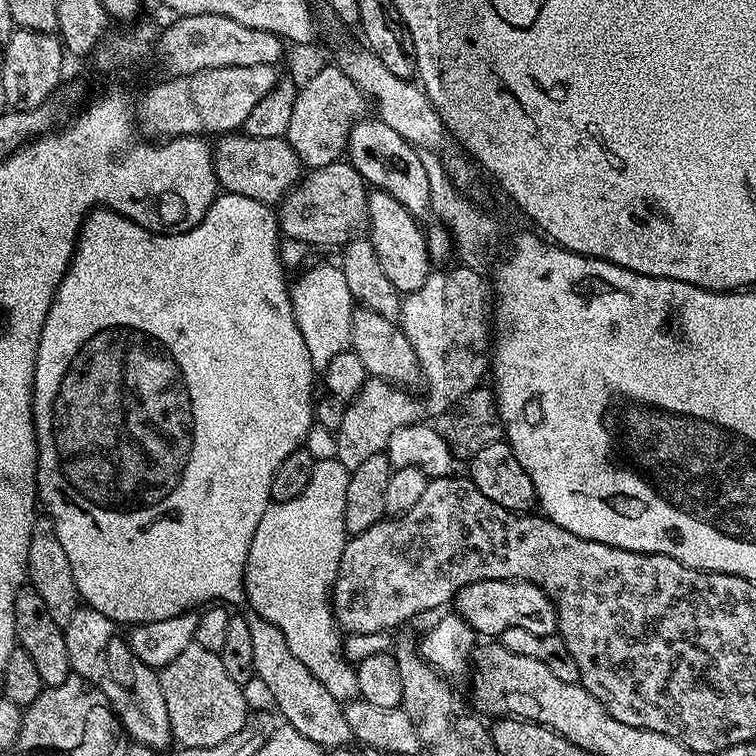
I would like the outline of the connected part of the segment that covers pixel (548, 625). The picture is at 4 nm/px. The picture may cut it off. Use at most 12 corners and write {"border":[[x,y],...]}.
{"border":[[479,580],[455,615],[484,638],[556,632],[556,607],[525,580]]}

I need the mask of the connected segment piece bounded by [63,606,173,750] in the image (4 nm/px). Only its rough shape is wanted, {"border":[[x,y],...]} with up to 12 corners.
{"border":[[77,606],[73,673],[108,700],[129,741],[173,743],[160,677],[117,625]]}

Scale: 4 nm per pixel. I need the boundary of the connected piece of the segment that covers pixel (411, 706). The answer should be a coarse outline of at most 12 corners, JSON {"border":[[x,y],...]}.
{"border":[[394,636],[400,707],[421,745],[454,719],[445,677],[418,654],[418,636]]}

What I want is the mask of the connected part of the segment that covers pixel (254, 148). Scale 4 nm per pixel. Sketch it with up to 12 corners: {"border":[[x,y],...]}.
{"border":[[224,134],[212,163],[224,192],[269,206],[302,179],[285,137]]}

